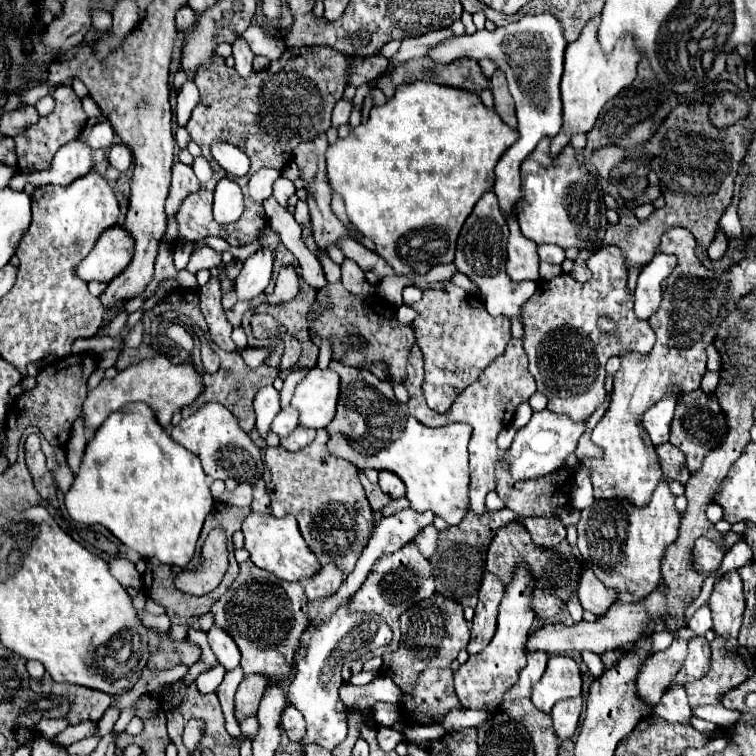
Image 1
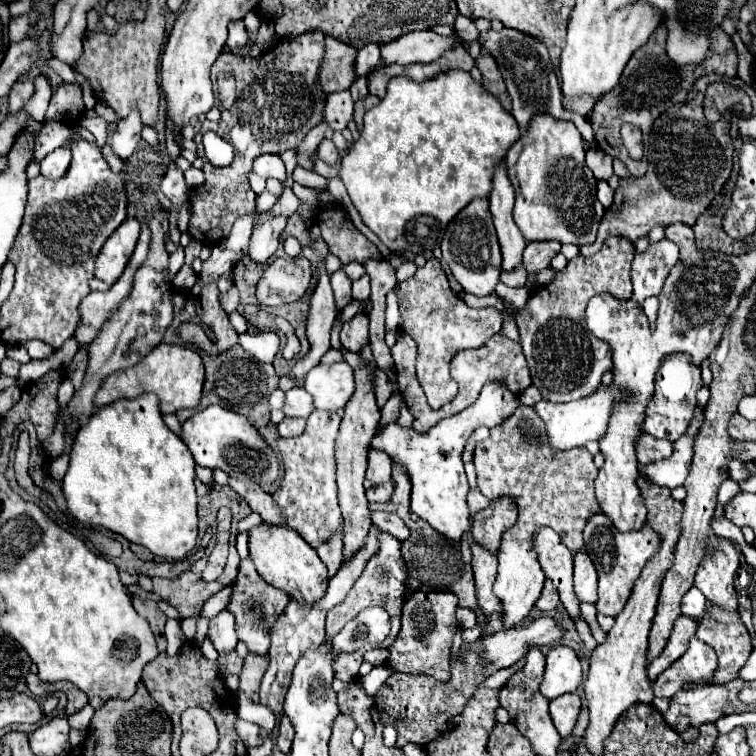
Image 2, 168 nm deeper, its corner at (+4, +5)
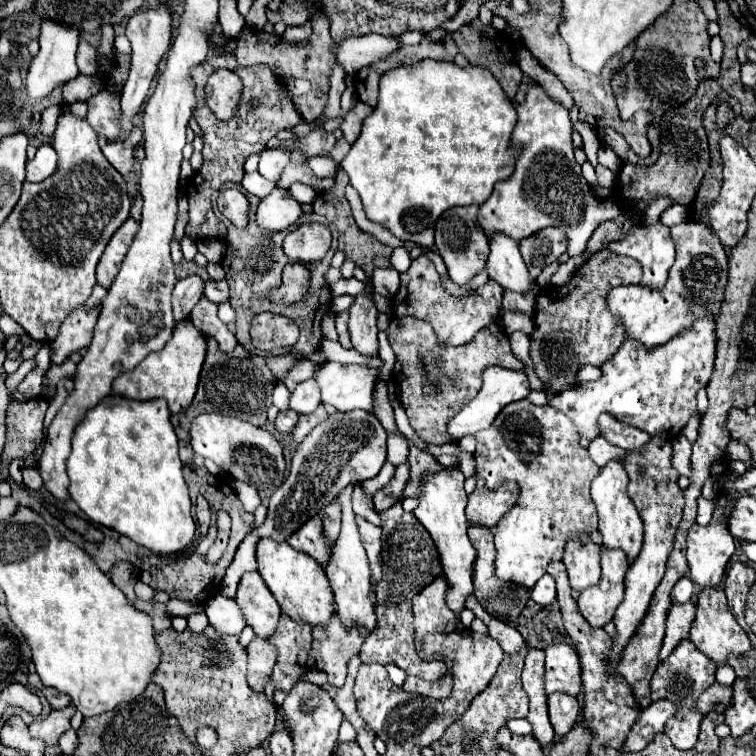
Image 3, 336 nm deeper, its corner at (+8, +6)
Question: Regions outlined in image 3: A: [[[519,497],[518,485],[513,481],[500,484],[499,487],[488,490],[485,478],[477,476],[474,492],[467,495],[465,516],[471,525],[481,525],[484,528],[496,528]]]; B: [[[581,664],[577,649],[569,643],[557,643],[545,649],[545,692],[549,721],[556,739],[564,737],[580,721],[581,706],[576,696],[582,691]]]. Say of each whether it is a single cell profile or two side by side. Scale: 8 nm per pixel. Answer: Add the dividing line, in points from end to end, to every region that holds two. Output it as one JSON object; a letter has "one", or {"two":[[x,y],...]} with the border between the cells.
{"A":"one","B":{"two":[[547,695],[554,691],[560,691],[575,696]]}}

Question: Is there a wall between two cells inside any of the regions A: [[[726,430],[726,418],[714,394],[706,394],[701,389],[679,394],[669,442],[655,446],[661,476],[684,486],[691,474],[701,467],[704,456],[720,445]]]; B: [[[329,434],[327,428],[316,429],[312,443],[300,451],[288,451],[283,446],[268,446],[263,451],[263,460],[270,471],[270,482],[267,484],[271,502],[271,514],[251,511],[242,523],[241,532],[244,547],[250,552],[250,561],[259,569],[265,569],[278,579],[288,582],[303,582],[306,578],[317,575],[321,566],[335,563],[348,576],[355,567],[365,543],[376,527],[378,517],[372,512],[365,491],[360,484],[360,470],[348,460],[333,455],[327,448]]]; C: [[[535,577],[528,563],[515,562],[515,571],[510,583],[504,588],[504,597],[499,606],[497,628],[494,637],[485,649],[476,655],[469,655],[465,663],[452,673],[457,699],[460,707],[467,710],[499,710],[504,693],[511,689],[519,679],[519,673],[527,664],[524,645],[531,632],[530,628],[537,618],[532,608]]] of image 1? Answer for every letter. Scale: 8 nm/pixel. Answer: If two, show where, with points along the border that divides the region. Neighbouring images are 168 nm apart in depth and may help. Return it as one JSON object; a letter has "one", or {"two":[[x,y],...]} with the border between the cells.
{"A":{"two":[[668,442],[671,442],[683,454],[687,469],[691,473]]},"B":{"two":[[271,514],[277,517],[291,515],[295,519],[303,541],[321,565]]},"C":"one"}

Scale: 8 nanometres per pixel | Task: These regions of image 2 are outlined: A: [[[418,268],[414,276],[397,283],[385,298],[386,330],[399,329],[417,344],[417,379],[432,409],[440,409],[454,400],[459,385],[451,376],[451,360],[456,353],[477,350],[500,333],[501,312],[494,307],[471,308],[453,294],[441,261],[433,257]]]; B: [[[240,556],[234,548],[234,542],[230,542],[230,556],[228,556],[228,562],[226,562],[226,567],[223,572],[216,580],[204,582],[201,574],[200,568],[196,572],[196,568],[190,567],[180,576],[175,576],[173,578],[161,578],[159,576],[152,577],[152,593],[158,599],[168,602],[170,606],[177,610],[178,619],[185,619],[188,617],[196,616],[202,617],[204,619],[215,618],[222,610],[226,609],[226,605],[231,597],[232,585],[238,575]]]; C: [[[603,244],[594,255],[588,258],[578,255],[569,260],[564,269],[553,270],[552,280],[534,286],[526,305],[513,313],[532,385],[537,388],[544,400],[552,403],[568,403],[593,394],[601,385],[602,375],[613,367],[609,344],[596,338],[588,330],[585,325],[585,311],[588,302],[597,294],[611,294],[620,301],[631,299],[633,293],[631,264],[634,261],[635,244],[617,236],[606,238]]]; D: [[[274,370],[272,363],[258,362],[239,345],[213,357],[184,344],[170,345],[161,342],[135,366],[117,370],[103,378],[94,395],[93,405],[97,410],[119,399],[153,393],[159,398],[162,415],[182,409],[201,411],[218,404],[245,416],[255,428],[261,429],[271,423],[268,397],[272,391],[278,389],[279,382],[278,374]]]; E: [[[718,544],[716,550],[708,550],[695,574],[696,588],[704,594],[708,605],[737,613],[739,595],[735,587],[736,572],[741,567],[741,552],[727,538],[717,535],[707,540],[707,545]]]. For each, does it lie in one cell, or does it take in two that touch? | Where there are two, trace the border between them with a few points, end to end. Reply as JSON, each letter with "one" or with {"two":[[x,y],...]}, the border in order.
{"A":{"two":[[395,289],[400,315],[399,328]]},"B":{"two":[[230,585],[228,584],[214,593],[201,607],[199,616]]},"C":"one","D":{"two":[[201,352],[200,357],[204,366],[204,381],[200,399],[195,408]]},"E":"one"}

